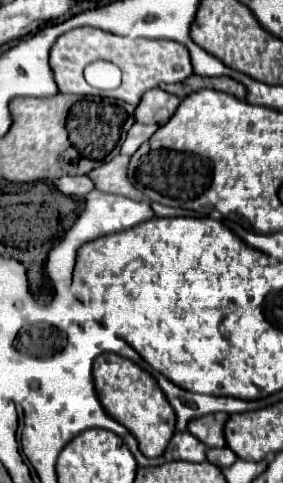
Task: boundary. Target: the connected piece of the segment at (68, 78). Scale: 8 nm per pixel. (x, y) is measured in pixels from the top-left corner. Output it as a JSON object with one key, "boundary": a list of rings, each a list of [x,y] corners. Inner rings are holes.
{"boundary":[[[75,28],[59,36],[55,46],[51,48],[51,72],[55,74],[55,84],[63,94],[81,94],[81,96],[97,94],[97,96],[107,96],[129,104],[137,104],[147,90],[159,86],[161,82],[183,82],[185,78],[189,78],[193,74],[193,66],[187,48],[173,40],[123,38],[123,36],[107,34],[97,28]],[[93,60],[107,60],[121,68],[123,82],[117,90],[103,92],[85,82],[83,68]]]}

